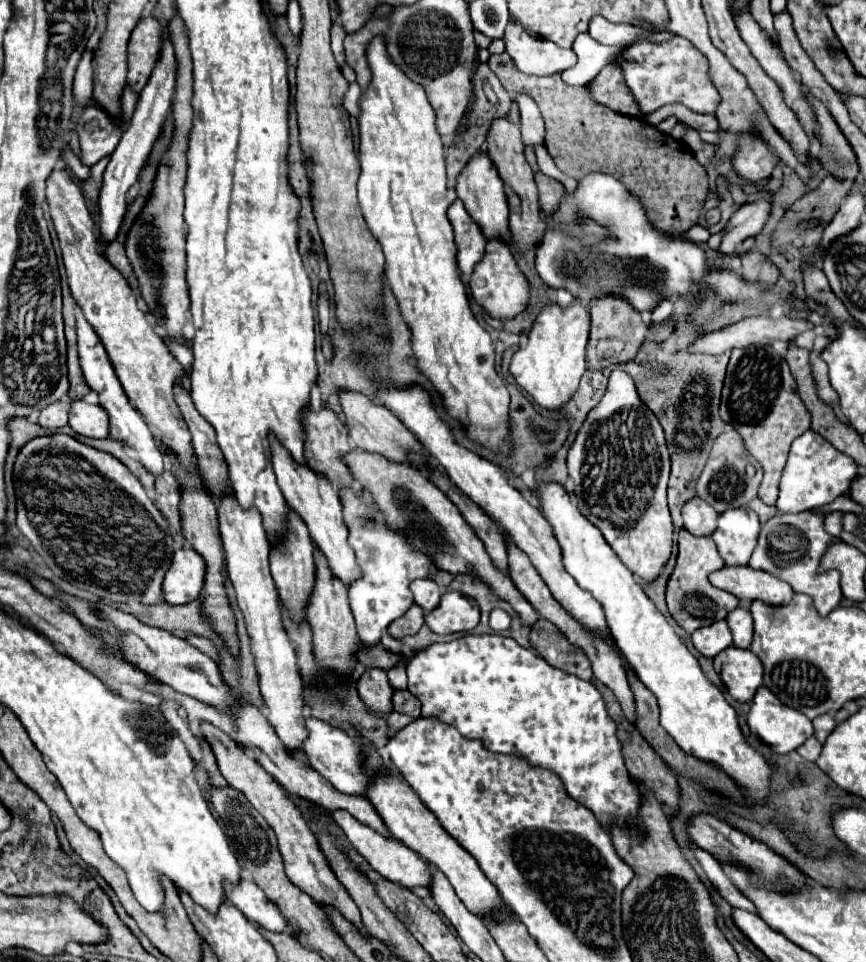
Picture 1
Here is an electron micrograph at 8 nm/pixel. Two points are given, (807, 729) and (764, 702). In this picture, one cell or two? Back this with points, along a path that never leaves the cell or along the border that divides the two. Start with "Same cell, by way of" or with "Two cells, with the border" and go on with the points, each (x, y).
Same cell, by way of (807, 728), (771, 709)

